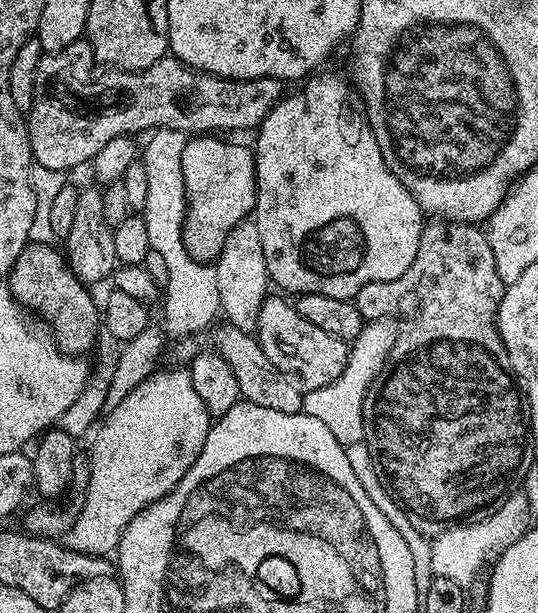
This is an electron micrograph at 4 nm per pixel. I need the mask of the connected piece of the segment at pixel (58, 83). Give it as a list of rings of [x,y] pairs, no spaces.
[[[75,46],[43,54],[36,66],[36,94],[25,118],[30,154],[37,167],[66,174],[69,173],[69,168],[78,168],[81,164],[89,165],[94,156],[104,150],[104,145],[112,142],[112,138],[139,134],[138,132],[146,134],[159,128],[171,128],[187,134],[234,134],[230,132],[242,132],[245,128],[256,130],[279,103],[286,90],[283,81],[271,76],[251,80],[225,80],[223,76],[198,72],[183,64],[173,54],[161,56],[142,72],[115,71],[111,75],[114,77],[111,78],[110,85],[102,88],[97,74],[94,73],[95,65],[87,56],[85,47]]]

